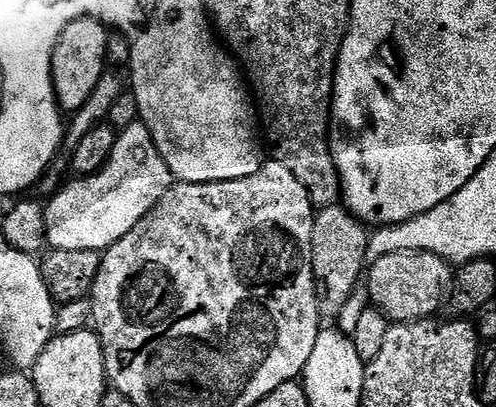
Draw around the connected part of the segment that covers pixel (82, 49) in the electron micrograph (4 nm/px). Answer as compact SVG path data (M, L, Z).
M86 16L84 20L65 26L51 59L51 81L55 87L55 100L64 113L74 114L89 102L89 94L97 90L97 82L101 82L107 62L107 37L109 29L100 20Z

